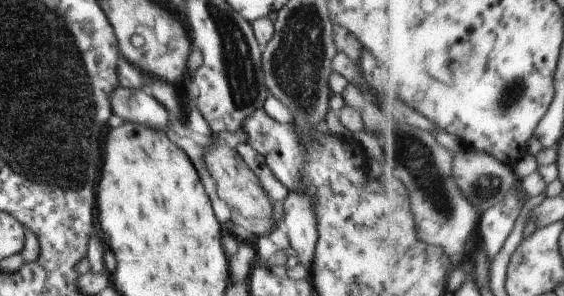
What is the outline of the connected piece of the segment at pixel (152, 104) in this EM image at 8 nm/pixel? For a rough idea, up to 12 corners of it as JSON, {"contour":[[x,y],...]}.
{"contour":[[118,86],[112,109],[118,117],[158,131],[172,115],[142,89]]}

